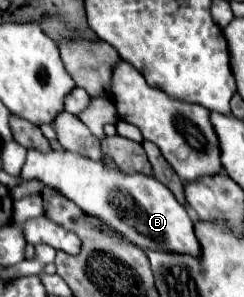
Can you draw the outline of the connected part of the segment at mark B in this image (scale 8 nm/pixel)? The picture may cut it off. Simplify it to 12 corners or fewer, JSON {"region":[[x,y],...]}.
{"region":[[29,149],[41,179],[143,249],[201,259],[175,195],[69,151]]}

